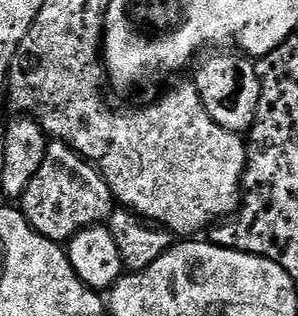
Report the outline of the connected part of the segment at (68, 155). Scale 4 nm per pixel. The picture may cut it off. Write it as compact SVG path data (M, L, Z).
M51 140L44 151L40 171L36 171L20 198L20 208L37 233L49 241L68 243L88 227L109 222L116 202L108 183L104 183L92 162L84 160L68 143Z

